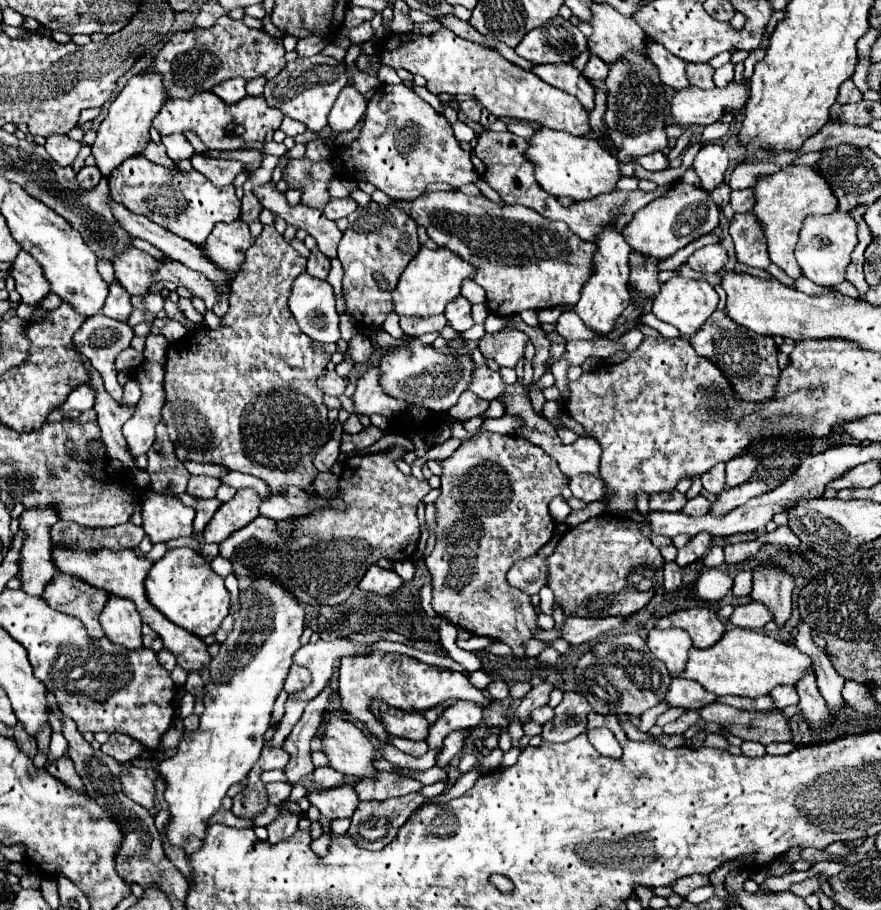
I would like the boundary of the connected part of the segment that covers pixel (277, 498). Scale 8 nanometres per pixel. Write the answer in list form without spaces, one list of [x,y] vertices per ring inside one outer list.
[[[290,487],[290,491],[282,497],[278,493],[272,493],[268,501],[260,505],[260,515],[266,515],[270,519],[290,519],[298,515],[310,515],[310,501],[314,501],[316,495],[302,491],[298,487]]]

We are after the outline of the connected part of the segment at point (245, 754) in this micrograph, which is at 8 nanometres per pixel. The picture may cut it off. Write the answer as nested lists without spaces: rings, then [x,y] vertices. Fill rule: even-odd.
[[[258,579],[246,591],[242,609],[220,653],[210,663],[210,683],[204,687],[204,713],[196,731],[182,735],[178,753],[160,761],[158,773],[166,783],[164,799],[170,819],[164,835],[170,847],[182,847],[190,837],[204,839],[208,819],[220,809],[226,791],[240,783],[258,761],[264,733],[270,727],[272,705],[284,685],[292,655],[304,631],[304,607],[272,579]]]

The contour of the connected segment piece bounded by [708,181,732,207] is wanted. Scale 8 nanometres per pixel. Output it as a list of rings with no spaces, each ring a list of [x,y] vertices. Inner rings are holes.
[[[722,181],[714,191],[708,191],[708,195],[710,195],[710,199],[714,199],[714,203],[718,205],[718,207],[722,207],[722,205],[726,205],[728,203],[728,199],[730,199],[730,187],[728,187],[728,183],[726,181]]]

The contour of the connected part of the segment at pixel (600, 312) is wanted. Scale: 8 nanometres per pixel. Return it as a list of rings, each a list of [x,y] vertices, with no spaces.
[[[608,227],[606,231],[600,233],[596,239],[598,243],[598,253],[594,257],[594,275],[590,281],[580,291],[580,301],[574,305],[574,313],[584,321],[584,325],[596,335],[604,337],[616,327],[616,319],[622,315],[622,311],[630,305],[630,293],[626,289],[628,277],[630,277],[630,267],[628,267],[628,255],[630,255],[630,245],[624,241],[622,231]]]

